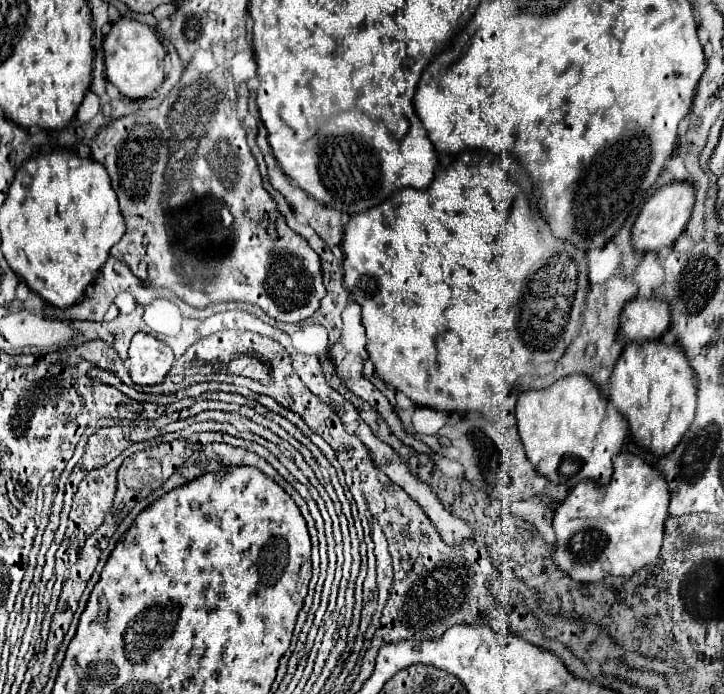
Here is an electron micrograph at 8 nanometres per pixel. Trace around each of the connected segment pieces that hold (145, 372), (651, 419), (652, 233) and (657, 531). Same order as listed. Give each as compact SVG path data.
M136 333L130 345L130 377L138 385L158 385L174 365L172 349L148 333Z
M662 341L628 343L610 377L610 401L628 421L636 443L654 455L666 455L680 443L696 413L696 377L688 357Z
M670 183L660 187L644 203L638 219L632 225L632 245L642 253L672 247L674 241L684 233L686 221L690 219L692 213L692 205L694 205L694 189L690 183Z
M620 453L614 457L614 475L606 489L596 487L594 481L580 481L566 497L554 515L552 527L556 533L556 545L552 551L554 563L578 583L602 581L606 577L632 577L646 565L658 559L662 547L664 521L668 519L668 485L666 479L650 465L646 465L638 455Z

